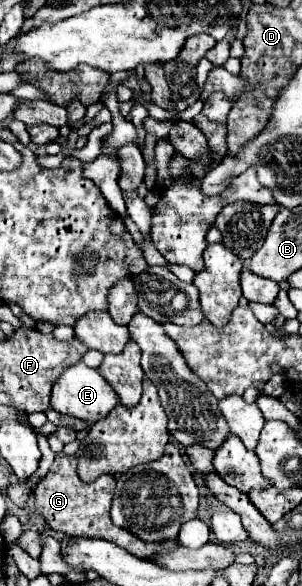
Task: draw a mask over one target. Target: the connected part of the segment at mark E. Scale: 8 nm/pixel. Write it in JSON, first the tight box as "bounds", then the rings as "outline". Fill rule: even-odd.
{"bounds":[50,363,118,423],"outline":[[[76,363],[76,365],[68,367],[62,373],[62,377],[56,381],[56,385],[52,389],[52,401],[50,401],[50,405],[58,413],[72,415],[72,417],[84,419],[88,423],[96,423],[102,417],[106,417],[118,405],[118,395],[114,393],[114,389],[110,389],[110,385],[106,383],[106,379],[96,369],[90,369],[84,363]]]}

